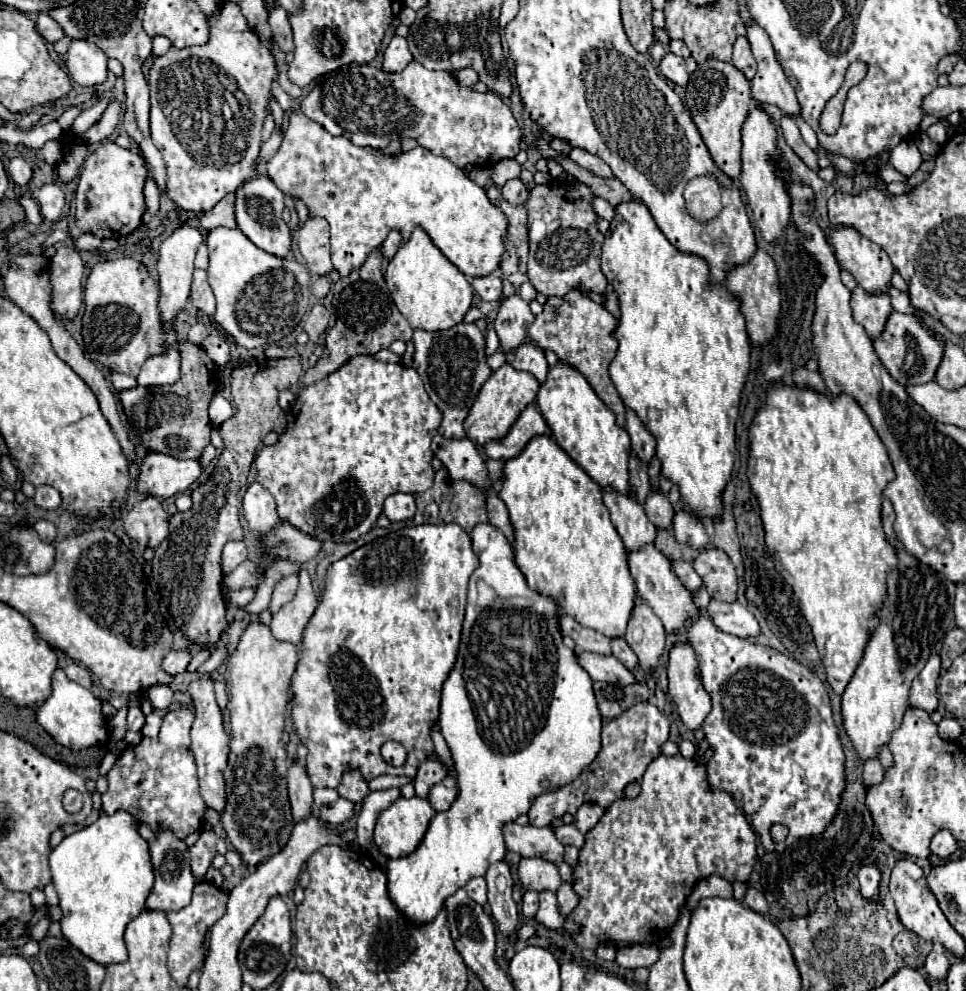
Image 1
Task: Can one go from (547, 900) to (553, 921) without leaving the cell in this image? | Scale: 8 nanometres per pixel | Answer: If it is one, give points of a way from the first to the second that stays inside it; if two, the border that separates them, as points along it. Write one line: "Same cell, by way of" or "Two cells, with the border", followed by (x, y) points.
Same cell, by way of (550, 911)

